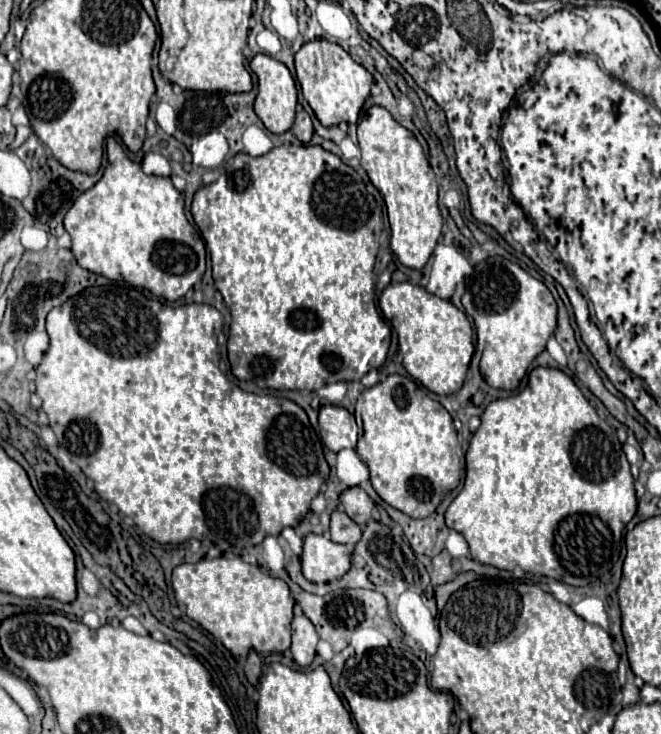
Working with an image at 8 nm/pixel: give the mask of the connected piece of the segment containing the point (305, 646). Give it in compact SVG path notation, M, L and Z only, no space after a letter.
M294 616L292 620L292 656L298 666L308 666L316 656L316 644L318 634L314 630L314 624L304 616Z

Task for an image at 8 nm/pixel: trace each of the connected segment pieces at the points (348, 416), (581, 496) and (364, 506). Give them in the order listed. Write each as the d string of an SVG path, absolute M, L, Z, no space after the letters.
M324 404L318 414L319 436L330 450L340 452L344 448L355 448L359 428L354 415L342 406Z
M538 366L530 372L524 390L520 390L518 394L512 394L508 398L492 400L486 406L480 420L482 420L482 424L474 432L470 448L465 454L466 475L464 488L452 500L452 504L446 510L446 526L454 528L456 532L460 532L466 538L466 542L470 546L470 552L472 552L472 558L482 562L482 564L496 566L500 570L514 570L516 566L520 566L524 572L544 574L544 576L556 578L564 584L572 584L572 586L584 586L592 578L596 580L596 578L608 574L612 570L612 560L620 558L622 530L626 528L626 524L636 514L636 504L638 502L636 502L636 492L634 492L634 478L630 474L630 464L626 460L626 454L622 452L622 444L616 438L614 430L596 414L596 410L584 398L580 388L574 384L574 380L568 374L564 374L562 370Z
M352 486L346 488L340 494L340 504L344 508L344 512L358 522L360 526L364 526L370 518L372 518L372 510L374 510L374 502L370 500L370 496L360 488L360 486Z

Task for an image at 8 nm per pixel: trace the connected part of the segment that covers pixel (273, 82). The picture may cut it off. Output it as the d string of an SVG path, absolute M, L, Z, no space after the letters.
M256 54L250 60L250 68L258 76L258 96L256 96L256 104L254 104L258 118L264 122L264 126L272 134L282 134L282 132L290 130L290 126L294 122L294 114L296 114L296 82L294 82L290 70L268 54Z

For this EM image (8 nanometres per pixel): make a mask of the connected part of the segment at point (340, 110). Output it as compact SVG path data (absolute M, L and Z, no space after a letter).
M328 40L306 42L296 52L296 78L302 86L306 102L310 104L322 126L336 126L340 122L356 124L374 82L372 74L362 64L354 62L342 46Z

